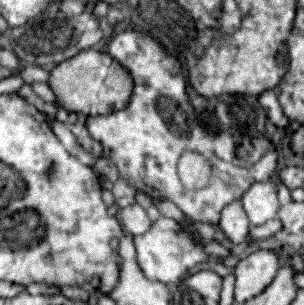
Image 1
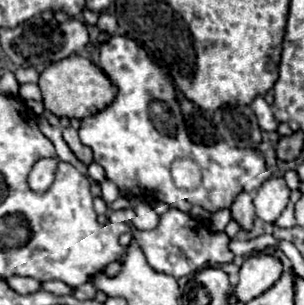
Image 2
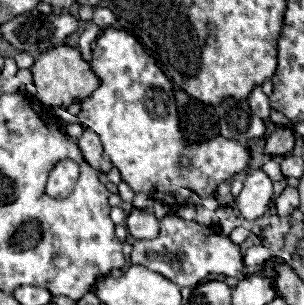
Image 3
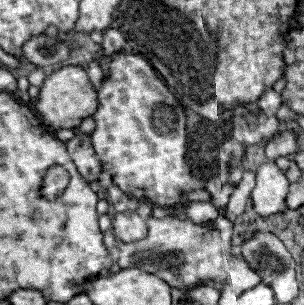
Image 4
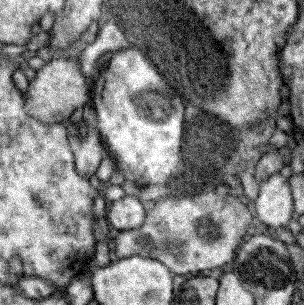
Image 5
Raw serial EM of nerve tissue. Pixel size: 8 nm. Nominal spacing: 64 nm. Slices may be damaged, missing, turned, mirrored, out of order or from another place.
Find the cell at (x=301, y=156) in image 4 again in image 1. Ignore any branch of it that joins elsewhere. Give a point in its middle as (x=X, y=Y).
(x=294, y=178)

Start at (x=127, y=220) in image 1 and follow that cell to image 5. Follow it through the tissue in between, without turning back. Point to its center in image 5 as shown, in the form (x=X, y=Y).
(x=125, y=214)

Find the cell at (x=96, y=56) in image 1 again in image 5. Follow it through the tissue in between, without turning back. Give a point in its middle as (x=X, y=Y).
(x=60, y=87)

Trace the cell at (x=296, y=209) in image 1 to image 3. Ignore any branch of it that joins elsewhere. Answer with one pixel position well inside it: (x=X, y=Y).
(x=289, y=200)

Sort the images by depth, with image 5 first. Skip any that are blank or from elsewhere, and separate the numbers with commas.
5, 4, 3, 2, 1

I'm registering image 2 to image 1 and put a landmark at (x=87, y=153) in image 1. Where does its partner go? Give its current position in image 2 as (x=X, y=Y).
(x=79, y=156)

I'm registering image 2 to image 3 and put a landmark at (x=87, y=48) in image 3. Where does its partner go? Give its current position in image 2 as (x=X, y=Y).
(x=90, y=59)

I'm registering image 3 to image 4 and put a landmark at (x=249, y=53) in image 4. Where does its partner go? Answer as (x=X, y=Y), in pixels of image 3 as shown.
(x=239, y=56)

